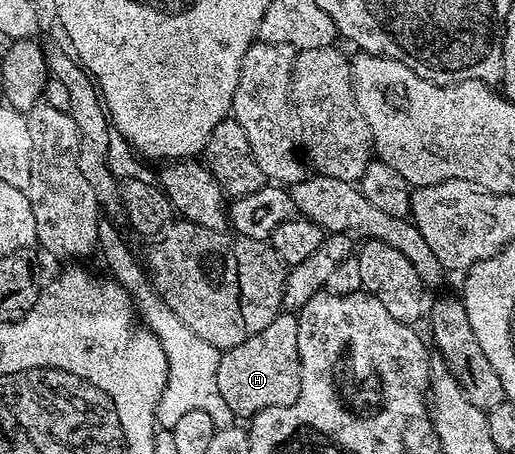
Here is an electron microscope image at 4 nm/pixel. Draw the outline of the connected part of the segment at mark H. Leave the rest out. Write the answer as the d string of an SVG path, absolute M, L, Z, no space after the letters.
M291 311L280 312L257 335L226 350L217 363L217 391L236 418L250 419L269 407L289 407L297 403L303 386L300 353L297 351L298 316Z

